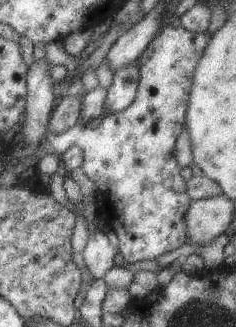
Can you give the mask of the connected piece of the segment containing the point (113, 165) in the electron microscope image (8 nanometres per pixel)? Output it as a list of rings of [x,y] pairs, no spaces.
[[[170,24],[166,25],[153,36],[138,56],[137,89],[134,100],[124,110],[106,115],[96,128],[89,128],[77,122],[59,135],[48,130],[45,133],[46,142],[59,155],[72,145],[82,150],[83,160],[80,167],[96,185],[96,194],[100,194],[104,204],[106,200],[110,202],[114,214],[108,218],[108,224],[119,242],[116,249],[122,255],[123,262],[128,264],[155,259],[160,254],[170,252],[187,242],[183,216],[192,200],[186,192],[185,181],[180,176],[181,167],[174,159],[174,142],[186,122],[185,114],[193,84],[193,72],[209,36],[208,30],[195,33],[182,28],[182,25],[176,28]]]

